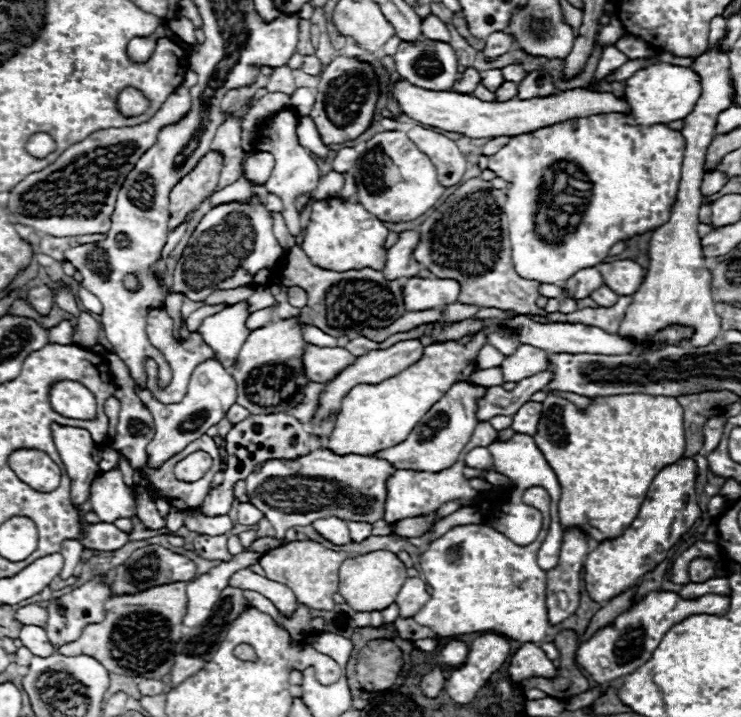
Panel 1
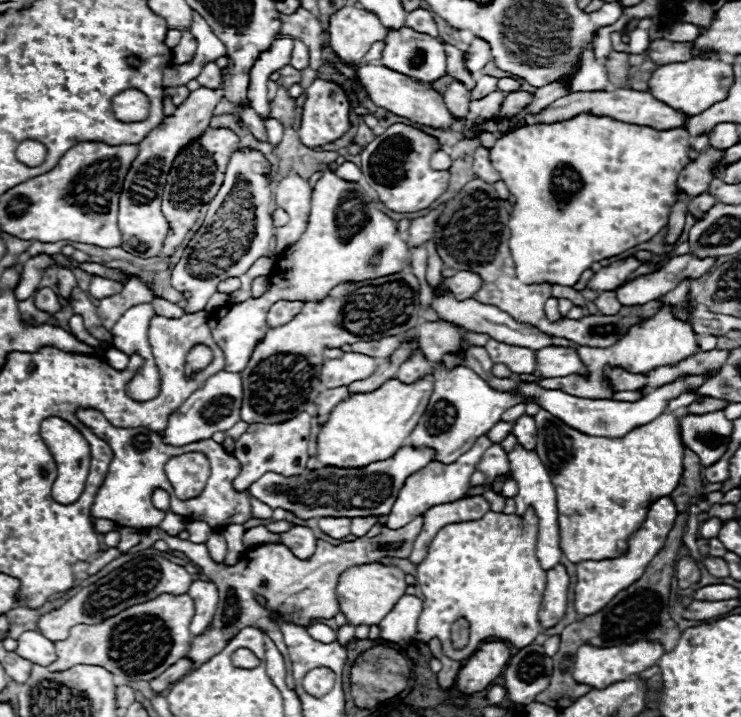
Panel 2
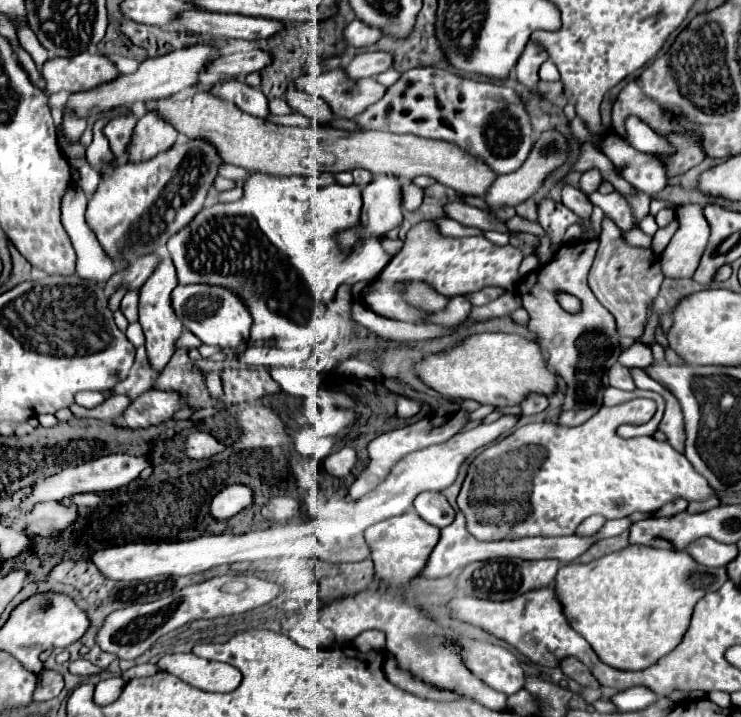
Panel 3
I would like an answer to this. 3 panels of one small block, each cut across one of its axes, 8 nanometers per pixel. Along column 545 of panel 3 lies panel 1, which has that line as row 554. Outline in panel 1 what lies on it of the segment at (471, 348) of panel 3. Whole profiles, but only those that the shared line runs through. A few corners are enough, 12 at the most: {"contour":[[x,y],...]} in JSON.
{"contour":[[388,550],[342,562],[338,592],[356,612],[384,610],[406,566]]}

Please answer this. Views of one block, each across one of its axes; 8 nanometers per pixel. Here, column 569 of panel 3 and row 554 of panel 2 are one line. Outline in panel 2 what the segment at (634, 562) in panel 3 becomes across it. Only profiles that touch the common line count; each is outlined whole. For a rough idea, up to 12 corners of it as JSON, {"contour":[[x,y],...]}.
{"contour":[[548,410],[536,452],[574,564],[616,558],[682,478],[676,414],[622,438]]}

